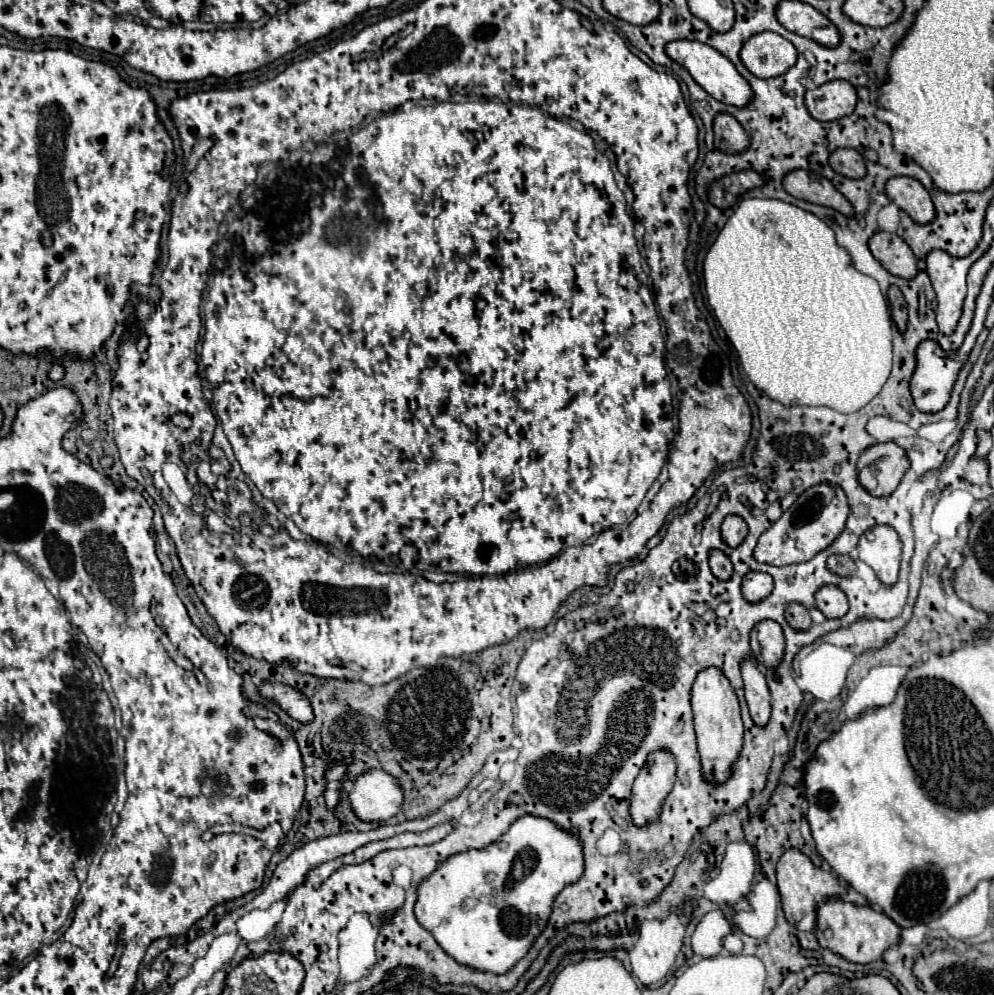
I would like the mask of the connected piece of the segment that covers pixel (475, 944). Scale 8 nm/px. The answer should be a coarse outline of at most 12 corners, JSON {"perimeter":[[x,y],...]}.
{"perimeter":[[525,815],[419,885],[417,921],[495,975],[583,875],[577,837]]}

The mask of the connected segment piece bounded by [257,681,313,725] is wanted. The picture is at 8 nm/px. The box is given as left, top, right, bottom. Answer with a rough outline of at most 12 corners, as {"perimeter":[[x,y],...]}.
{"perimeter":[[261,681],[263,699],[295,721],[313,723],[311,701],[295,687]]}

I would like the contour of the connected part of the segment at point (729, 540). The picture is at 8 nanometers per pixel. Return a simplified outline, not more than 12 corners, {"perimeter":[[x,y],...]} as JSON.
{"perimeter":[[727,515],[721,525],[721,539],[739,547],[747,525],[737,515]]}

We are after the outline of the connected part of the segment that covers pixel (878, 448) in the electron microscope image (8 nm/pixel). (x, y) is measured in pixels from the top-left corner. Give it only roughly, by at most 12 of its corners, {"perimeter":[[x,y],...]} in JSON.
{"perimeter":[[893,441],[865,449],[857,469],[877,479],[871,495],[887,497],[909,469]]}

